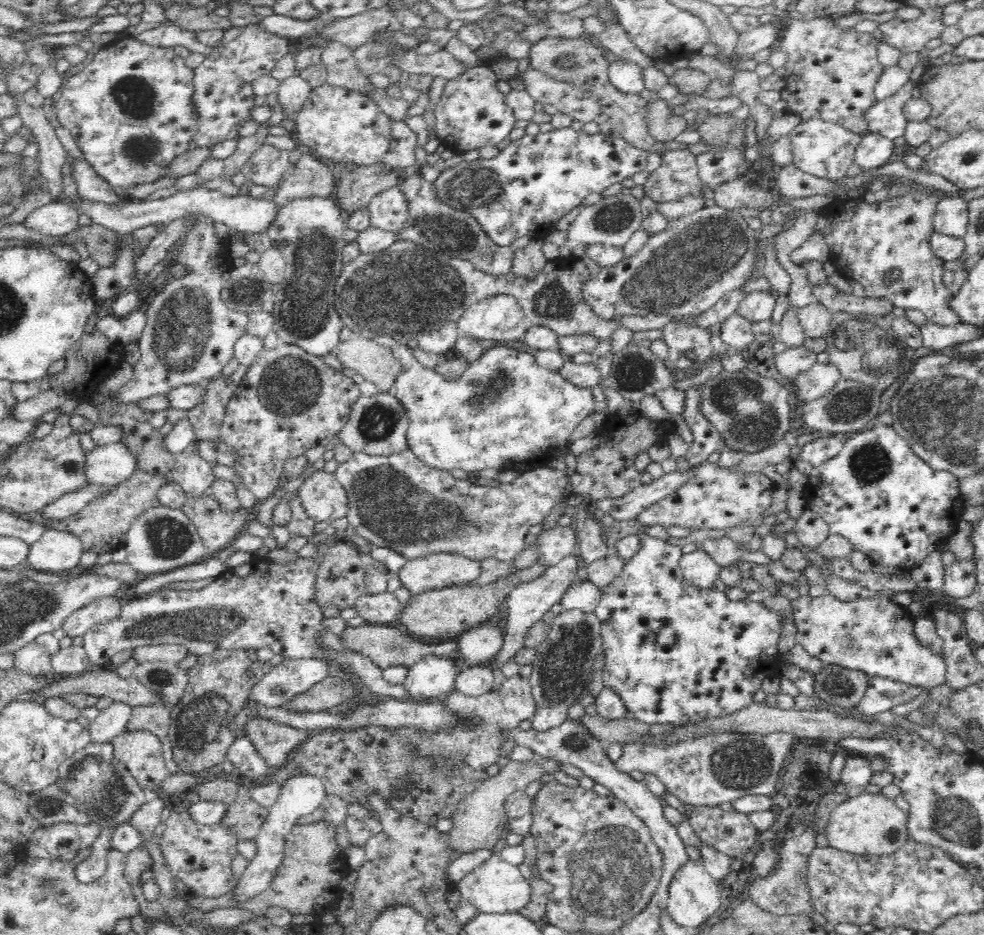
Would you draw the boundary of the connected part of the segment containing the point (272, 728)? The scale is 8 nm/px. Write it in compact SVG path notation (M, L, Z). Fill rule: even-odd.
M250 717L244 730L258 755L272 770L286 763L290 753L308 738L306 731L270 719Z

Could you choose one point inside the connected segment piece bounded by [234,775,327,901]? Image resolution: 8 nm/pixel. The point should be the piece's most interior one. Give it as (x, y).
(301, 795)

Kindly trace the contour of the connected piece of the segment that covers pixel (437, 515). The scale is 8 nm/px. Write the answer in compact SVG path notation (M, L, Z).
M410 448L384 456L353 452L339 463L335 477L346 489L349 509L345 518L355 534L364 537L371 545L398 551L408 561L436 551L464 553L466 557L480 561L488 557L511 560L524 548L524 539L529 529L542 524L548 511L568 495L570 480L568 471L538 466L520 472L511 483L481 486L470 483L467 478L454 478L447 470L427 465Z

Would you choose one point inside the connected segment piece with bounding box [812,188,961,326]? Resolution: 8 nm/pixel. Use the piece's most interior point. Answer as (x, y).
(868, 239)

